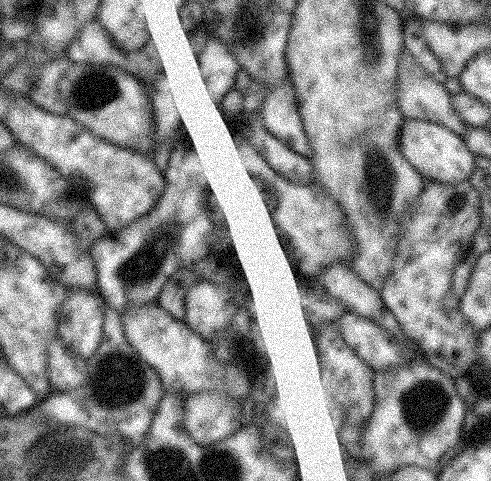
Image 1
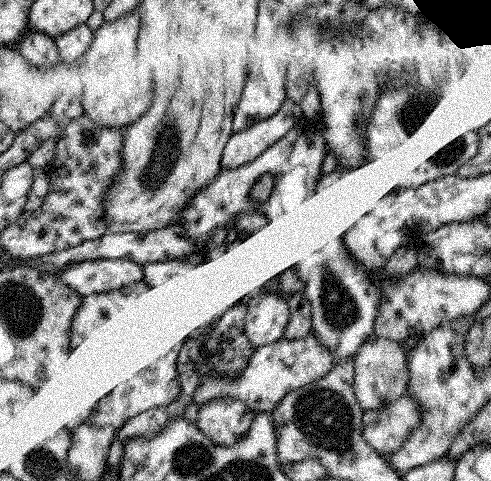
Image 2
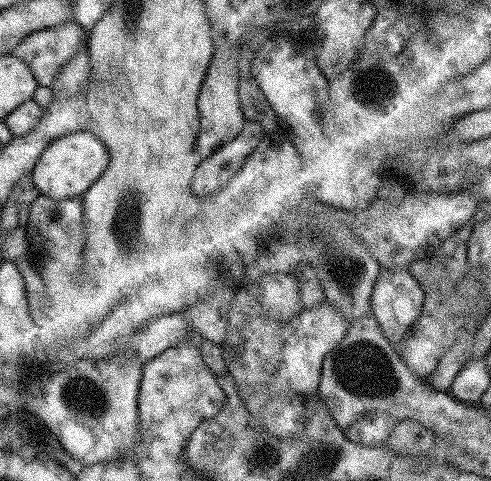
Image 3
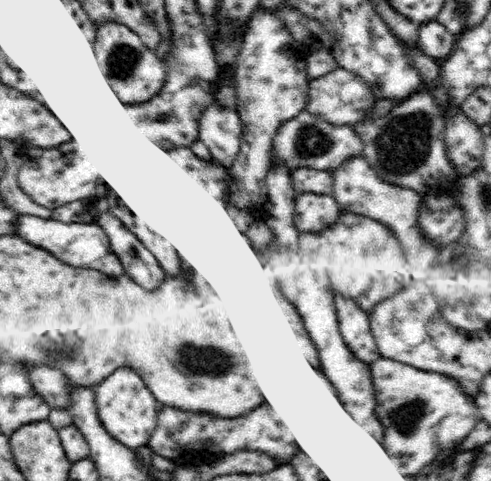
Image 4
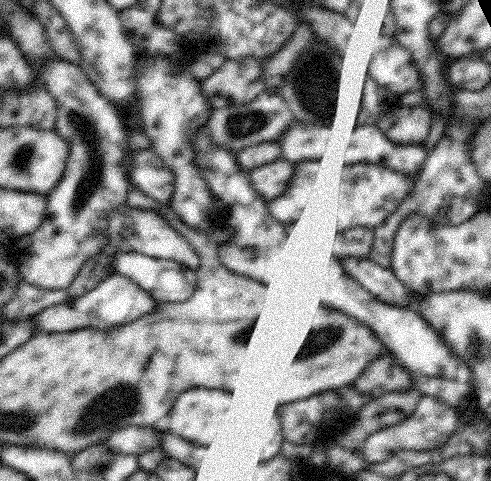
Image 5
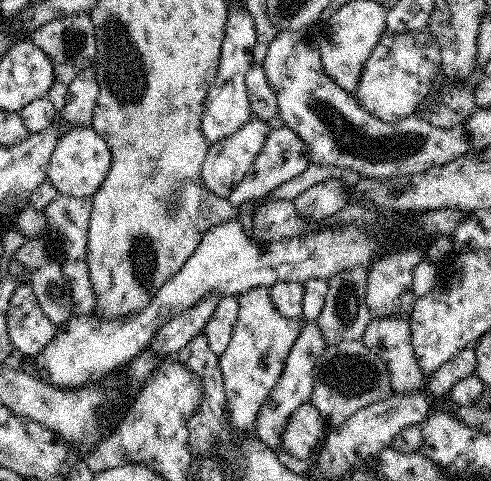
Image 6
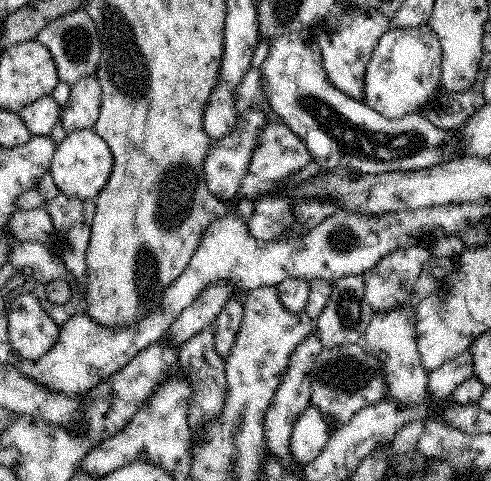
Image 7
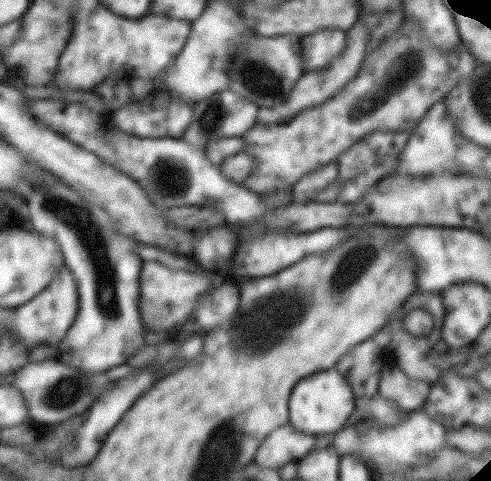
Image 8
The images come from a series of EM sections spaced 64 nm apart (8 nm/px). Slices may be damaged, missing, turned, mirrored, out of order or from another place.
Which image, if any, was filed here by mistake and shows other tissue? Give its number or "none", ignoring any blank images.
none

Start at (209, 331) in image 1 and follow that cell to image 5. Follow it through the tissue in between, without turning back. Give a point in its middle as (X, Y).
(269, 180)

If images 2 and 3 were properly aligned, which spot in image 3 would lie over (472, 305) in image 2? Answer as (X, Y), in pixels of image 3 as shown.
(468, 215)

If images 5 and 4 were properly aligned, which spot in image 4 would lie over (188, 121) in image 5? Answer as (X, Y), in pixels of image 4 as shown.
(276, 106)

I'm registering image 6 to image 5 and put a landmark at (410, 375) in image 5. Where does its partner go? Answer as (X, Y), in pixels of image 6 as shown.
(75, 326)

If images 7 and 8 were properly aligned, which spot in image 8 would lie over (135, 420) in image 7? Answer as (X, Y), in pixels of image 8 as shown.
(446, 176)

